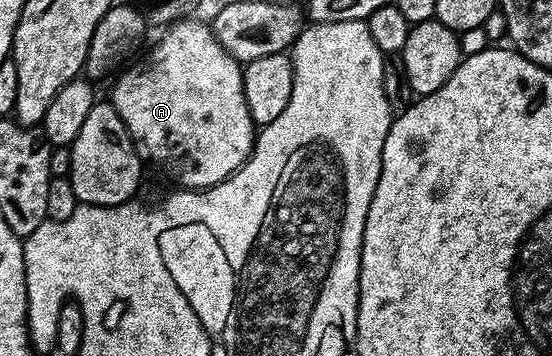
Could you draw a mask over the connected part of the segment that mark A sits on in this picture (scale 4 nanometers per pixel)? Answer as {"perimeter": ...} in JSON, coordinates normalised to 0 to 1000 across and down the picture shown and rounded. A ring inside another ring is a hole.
{"perimeter":[[[339,53],[321,59],[315,70],[306,73],[295,90],[301,96],[281,121],[279,140],[259,171],[250,171],[245,183],[230,180],[205,219],[205,225],[208,222],[207,253],[201,256],[199,272],[196,272],[197,292],[205,295],[208,312],[217,323],[217,334],[239,390],[243,421],[250,427],[250,438],[257,444],[266,466],[281,463],[290,483],[303,486],[322,517],[317,522],[328,525],[330,531],[375,531],[406,503],[413,503],[453,441],[453,427],[460,421],[460,388],[464,382],[464,354],[457,323],[449,312],[449,289],[442,278],[440,185],[420,154],[413,154],[413,143],[406,143],[406,132],[391,110],[386,79],[375,62],[371,70],[370,62],[359,56]]]}

